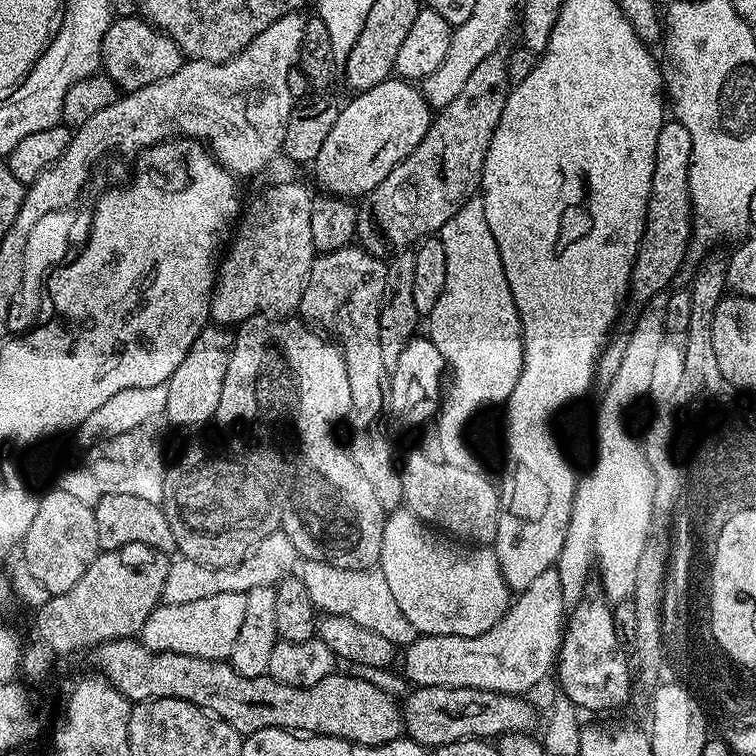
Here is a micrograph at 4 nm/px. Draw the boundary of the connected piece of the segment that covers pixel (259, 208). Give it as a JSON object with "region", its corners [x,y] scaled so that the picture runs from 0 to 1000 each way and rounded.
{"region":[[[365,243],[361,249],[354,249],[333,271],[324,274],[320,280],[320,290],[316,292],[315,300],[310,307],[310,316],[306,319],[304,327],[300,329],[299,337],[290,345],[288,358],[286,361],[286,376],[280,380],[280,411],[279,422],[291,431],[316,431],[320,425],[328,423],[333,418],[345,415],[386,415],[397,406],[397,396],[402,388],[402,380],[407,372],[410,362],[410,352],[415,343],[415,329],[410,320],[410,272],[413,271],[414,255],[407,255],[397,243]]]}

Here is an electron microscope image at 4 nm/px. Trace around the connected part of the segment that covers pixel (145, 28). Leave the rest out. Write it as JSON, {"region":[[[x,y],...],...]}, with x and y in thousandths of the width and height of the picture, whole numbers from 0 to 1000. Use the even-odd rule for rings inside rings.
{"region":[[[184,20],[160,21],[149,25],[140,40],[132,73],[136,99],[153,110],[160,123],[180,122],[188,114],[214,108],[238,90],[241,70],[235,60],[210,37],[202,37]]]}

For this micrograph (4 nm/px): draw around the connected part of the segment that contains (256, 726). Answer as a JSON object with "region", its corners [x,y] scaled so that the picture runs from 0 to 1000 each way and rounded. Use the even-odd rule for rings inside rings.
{"region":[[[171,844],[167,847],[140,847],[136,852],[128,852],[120,858],[119,869],[127,877],[126,888],[140,896],[144,905],[149,905],[153,911],[161,917],[171,929],[183,926],[202,926],[204,923],[241,923],[249,926],[262,935],[272,938],[282,947],[292,947],[304,960],[310,960],[310,966],[315,966],[319,974],[333,974],[341,966],[352,966],[353,963],[377,963],[380,968],[390,968],[393,971],[417,971],[419,974],[440,974],[448,979],[462,979],[466,984],[478,984],[479,987],[500,987],[501,984],[515,984],[522,979],[530,978],[536,972],[534,967],[534,939],[528,925],[522,926],[516,917],[508,910],[501,910],[492,899],[480,899],[476,894],[450,894],[451,892],[440,892],[426,897],[426,902],[421,902],[409,910],[399,907],[378,907],[378,902],[368,902],[362,896],[353,892],[348,894],[337,894],[336,897],[325,897],[320,892],[315,892],[315,886],[307,884],[306,877],[295,873],[279,873],[278,870],[262,870],[251,865],[230,865],[229,862],[205,862],[190,853],[190,848],[184,844]]]}

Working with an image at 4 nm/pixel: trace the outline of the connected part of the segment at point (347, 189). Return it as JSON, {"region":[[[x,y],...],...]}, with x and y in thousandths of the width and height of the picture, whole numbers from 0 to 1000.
{"region":[[[528,103],[511,104],[466,128],[462,138],[451,142],[447,161],[442,161],[431,188],[426,188],[415,224],[430,255],[480,262],[563,183],[574,148],[549,110]]]}

